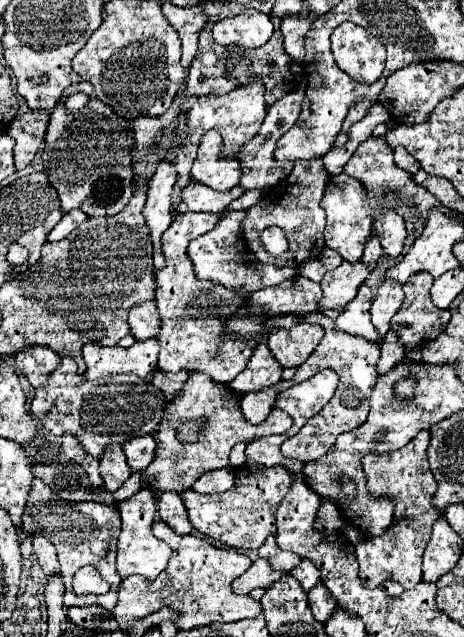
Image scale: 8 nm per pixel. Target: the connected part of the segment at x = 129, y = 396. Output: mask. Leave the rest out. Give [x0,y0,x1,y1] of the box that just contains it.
[30,358,166,458]

